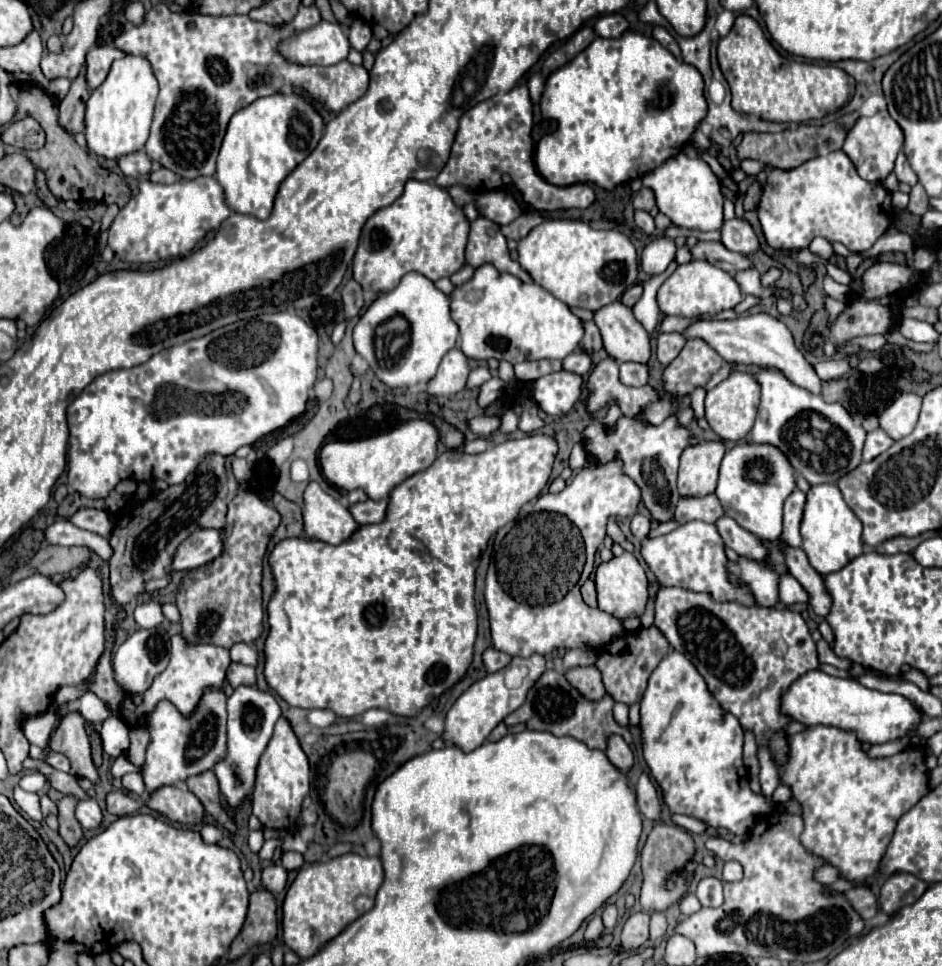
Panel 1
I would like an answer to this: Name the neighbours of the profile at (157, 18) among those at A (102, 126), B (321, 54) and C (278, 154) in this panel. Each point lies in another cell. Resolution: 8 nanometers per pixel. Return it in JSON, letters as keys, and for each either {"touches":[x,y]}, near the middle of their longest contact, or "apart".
{"A":{"touches":[157,93]},"B":{"touches":[298,64]},"C":{"touches":[230,119]}}

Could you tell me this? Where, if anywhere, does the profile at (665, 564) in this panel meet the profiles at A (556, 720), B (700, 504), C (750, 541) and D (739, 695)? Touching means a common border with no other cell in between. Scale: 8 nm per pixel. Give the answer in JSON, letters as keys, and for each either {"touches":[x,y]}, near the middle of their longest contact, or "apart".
{"A":"apart","B":{"touches":[697,520]},"C":{"touches":[719,534]},"D":{"touches":[710,595]}}

